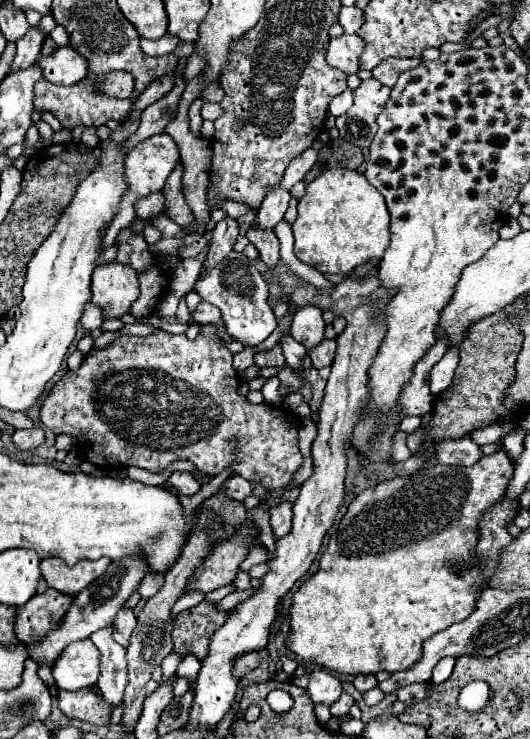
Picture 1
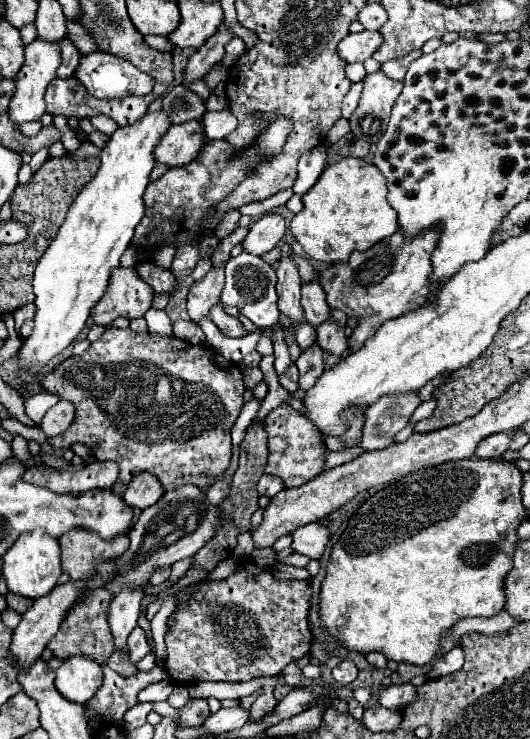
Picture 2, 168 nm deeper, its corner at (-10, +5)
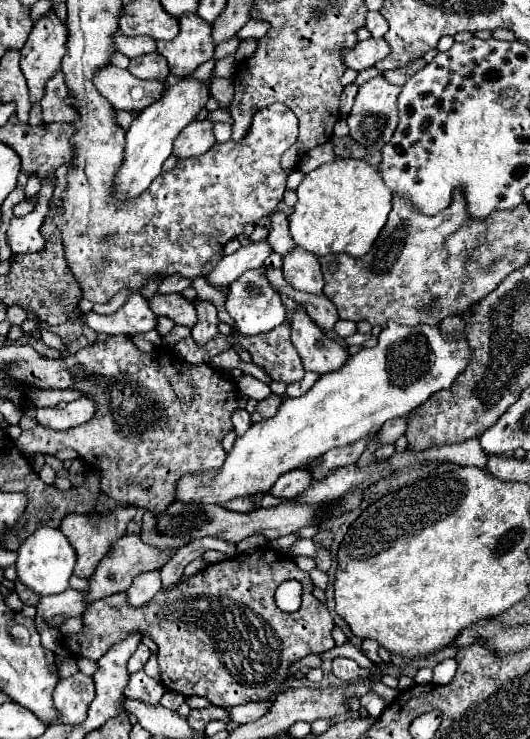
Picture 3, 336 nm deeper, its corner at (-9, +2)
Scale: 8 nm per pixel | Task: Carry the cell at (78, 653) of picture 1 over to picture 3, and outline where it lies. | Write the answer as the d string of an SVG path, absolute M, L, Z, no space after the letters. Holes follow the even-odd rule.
M82 671L74 673L72 677L60 679L54 689L54 707L60 711L60 721L82 723L94 697L96 697L94 679L84 675Z

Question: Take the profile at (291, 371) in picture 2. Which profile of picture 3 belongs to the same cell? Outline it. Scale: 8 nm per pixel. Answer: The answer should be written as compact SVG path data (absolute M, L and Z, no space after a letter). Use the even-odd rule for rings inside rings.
M288 321L278 325L276 329L262 335L240 335L228 323L218 325L219 332L226 335L230 345L240 345L246 349L254 363L264 367L274 381L282 381L286 385L296 383L304 377L304 367L298 359L296 349L290 343L290 325Z

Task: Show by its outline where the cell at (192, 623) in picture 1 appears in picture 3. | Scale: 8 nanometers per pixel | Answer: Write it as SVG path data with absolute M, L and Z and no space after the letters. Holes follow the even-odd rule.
M264 547L254 551L252 555L236 555L222 563L208 565L204 571L196 573L190 579L180 579L170 591L160 591L150 603L146 603L138 611L126 607L126 593L102 597L84 611L82 631L64 635L64 647L74 657L88 657L92 661L98 661L114 643L122 641L130 631L142 631L142 635L152 637L152 641L158 645L160 679L168 691L186 697L200 695L210 699L214 705L226 709L250 701L272 699L278 691L278 685L286 679L286 669L290 663L308 655L320 655L336 645L332 639L332 629L334 621L326 611L324 603L320 603L312 595L312 581L308 573L300 571L294 561L286 559L286 555ZM288 579L296 579L302 583L302 605L294 613L284 613L274 603L276 587Z

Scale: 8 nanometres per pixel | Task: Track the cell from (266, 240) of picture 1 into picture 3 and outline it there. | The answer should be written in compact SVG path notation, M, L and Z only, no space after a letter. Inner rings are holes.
M302 305L294 309L290 325L292 325L292 345L298 351L306 371L316 371L324 375L336 371L348 359L350 353L342 349L336 341L326 339L324 331L310 321Z

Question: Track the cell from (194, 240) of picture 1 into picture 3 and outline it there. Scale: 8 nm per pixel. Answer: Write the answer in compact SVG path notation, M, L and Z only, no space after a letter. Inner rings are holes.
M174 273L174 275L168 275L168 277L162 281L162 285L158 287L158 293L180 293L180 291L184 291L184 289L190 287L190 285L192 285L190 279Z

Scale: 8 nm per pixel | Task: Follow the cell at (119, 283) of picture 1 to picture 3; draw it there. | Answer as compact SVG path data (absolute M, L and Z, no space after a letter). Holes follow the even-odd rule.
M132 293L126 303L112 315L98 315L94 311L86 313L86 325L96 333L136 335L154 329L156 315L150 311L148 301L140 293Z

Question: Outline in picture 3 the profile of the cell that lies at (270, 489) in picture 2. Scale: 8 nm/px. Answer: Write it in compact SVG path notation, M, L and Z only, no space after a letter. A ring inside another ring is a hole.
M292 469L292 471L288 471L286 475L282 475L282 477L272 485L272 489L270 489L268 493L274 495L274 497L278 497L278 499L292 499L292 495L304 491L304 489L310 485L310 481L312 481L312 477L310 477L306 471L302 471L302 469Z

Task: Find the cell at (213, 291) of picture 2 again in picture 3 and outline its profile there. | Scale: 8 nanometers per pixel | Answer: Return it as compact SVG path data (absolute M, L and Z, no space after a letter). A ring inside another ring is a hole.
M194 299L194 307L198 311L198 321L192 327L192 337L198 345L204 345L218 333L218 311L212 301Z

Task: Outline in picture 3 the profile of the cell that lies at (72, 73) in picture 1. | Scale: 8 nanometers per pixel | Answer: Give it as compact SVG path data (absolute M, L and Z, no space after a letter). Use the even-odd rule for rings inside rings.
M104 65L94 73L94 85L102 97L110 101L114 109L142 111L146 105L152 105L160 99L164 85L160 81L142 81L130 71L116 65Z

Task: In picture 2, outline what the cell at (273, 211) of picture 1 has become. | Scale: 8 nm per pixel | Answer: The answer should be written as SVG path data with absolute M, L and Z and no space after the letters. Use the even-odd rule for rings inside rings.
M265 214L261 220L257 220L245 240L241 242L243 252L249 252L253 256L261 256L277 246L277 242L285 234L285 220L279 214Z

